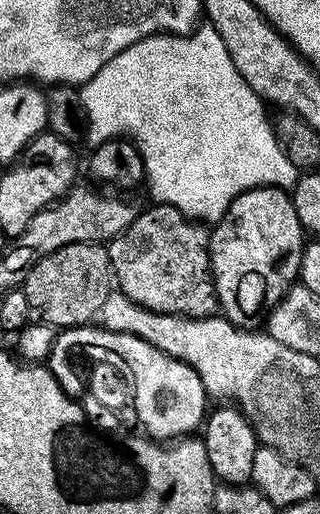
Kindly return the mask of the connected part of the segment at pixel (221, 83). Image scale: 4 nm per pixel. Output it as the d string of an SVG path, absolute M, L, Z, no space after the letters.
M198 26L192 35L149 35L111 57L95 77L83 84L80 92L90 144L122 137L136 143L143 157L147 188L154 200L170 203L194 221L221 219L235 196L253 187L291 189L297 183L299 170L281 147L271 117L265 112L266 104L239 77L223 37L213 27Z

